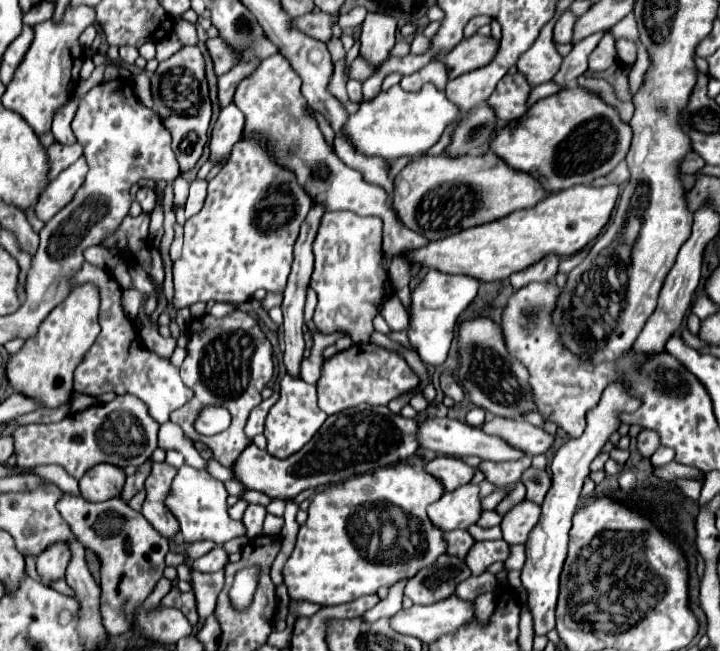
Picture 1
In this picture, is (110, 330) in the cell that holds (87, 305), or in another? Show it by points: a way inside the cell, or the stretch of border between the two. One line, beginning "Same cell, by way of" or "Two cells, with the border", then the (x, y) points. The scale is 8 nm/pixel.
Two cells, with the border (70, 289), (75, 289), (77, 286), (89, 283), (98, 288), (98, 295), (100, 296), (98, 313), (100, 332), (84, 360)

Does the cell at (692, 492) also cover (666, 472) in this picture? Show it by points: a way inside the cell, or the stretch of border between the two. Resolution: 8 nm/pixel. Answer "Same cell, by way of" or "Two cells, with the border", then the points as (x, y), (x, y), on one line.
Two cells, with the border (672, 483), (673, 480), (676, 480), (677, 478), (690, 478), (693, 480), (698, 480), (702, 483)

